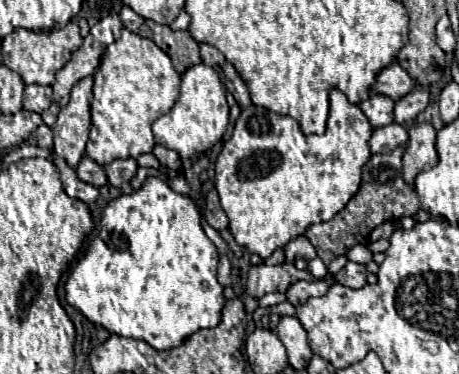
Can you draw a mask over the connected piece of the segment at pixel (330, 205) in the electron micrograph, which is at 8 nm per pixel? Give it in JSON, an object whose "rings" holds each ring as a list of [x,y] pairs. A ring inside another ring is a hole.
{"rings":[[[331,89],[331,93],[329,93],[329,103],[331,103],[331,107],[329,107],[327,131],[325,131],[321,137],[319,137],[319,135],[303,135],[301,129],[299,129],[299,125],[297,125],[297,121],[295,121],[293,117],[277,115],[277,113],[273,113],[273,111],[267,111],[265,107],[251,105],[251,107],[247,107],[247,109],[241,111],[241,115],[239,115],[239,119],[237,119],[237,123],[235,123],[235,129],[233,129],[231,139],[223,145],[221,153],[217,155],[215,161],[215,189],[217,189],[219,197],[221,197],[221,207],[223,207],[223,211],[225,211],[227,217],[229,217],[229,231],[233,233],[233,237],[235,237],[235,241],[237,241],[239,245],[247,247],[251,253],[257,253],[257,255],[263,257],[263,259],[269,257],[275,249],[285,247],[291,239],[303,235],[309,225],[321,223],[321,221],[329,221],[333,215],[337,215],[337,211],[341,211],[341,209],[347,205],[347,201],[349,201],[349,199],[357,193],[357,189],[359,189],[359,183],[361,183],[361,167],[363,167],[365,161],[371,157],[369,137],[371,137],[373,129],[371,129],[367,117],[363,115],[363,111],[361,111],[357,105],[349,103],[347,97],[345,97],[339,89]]]}

